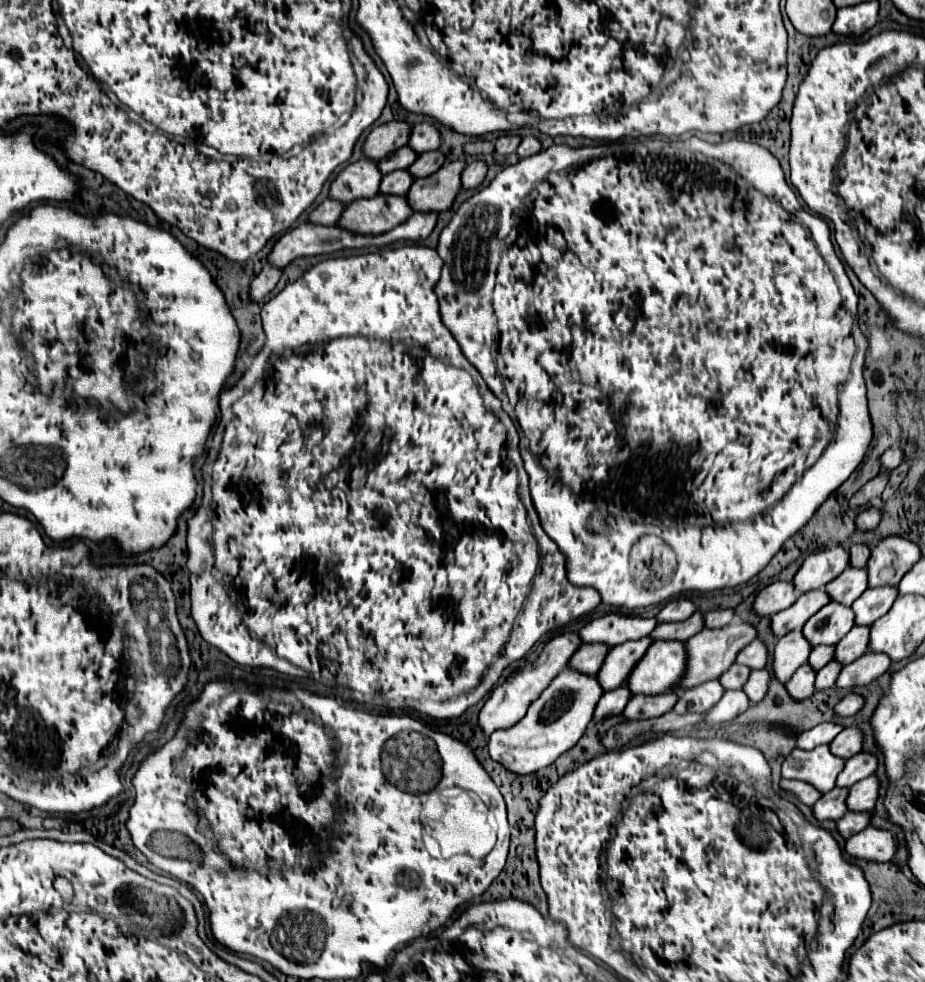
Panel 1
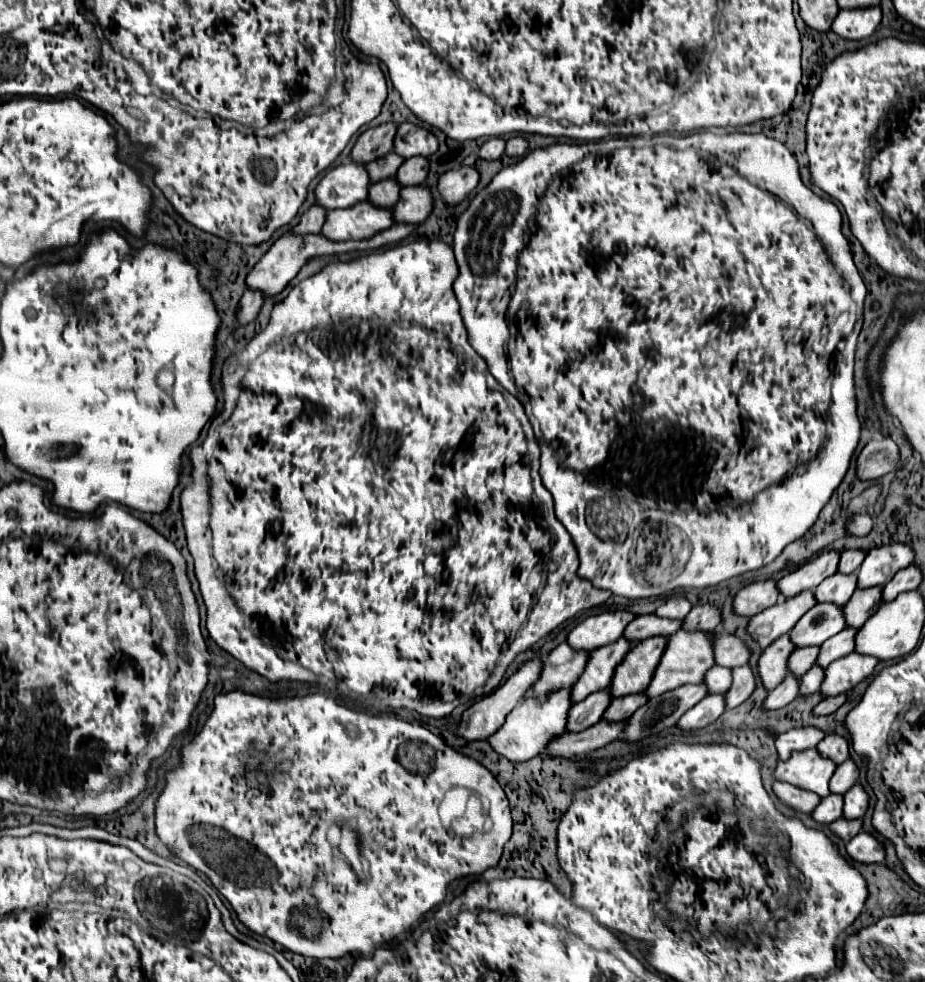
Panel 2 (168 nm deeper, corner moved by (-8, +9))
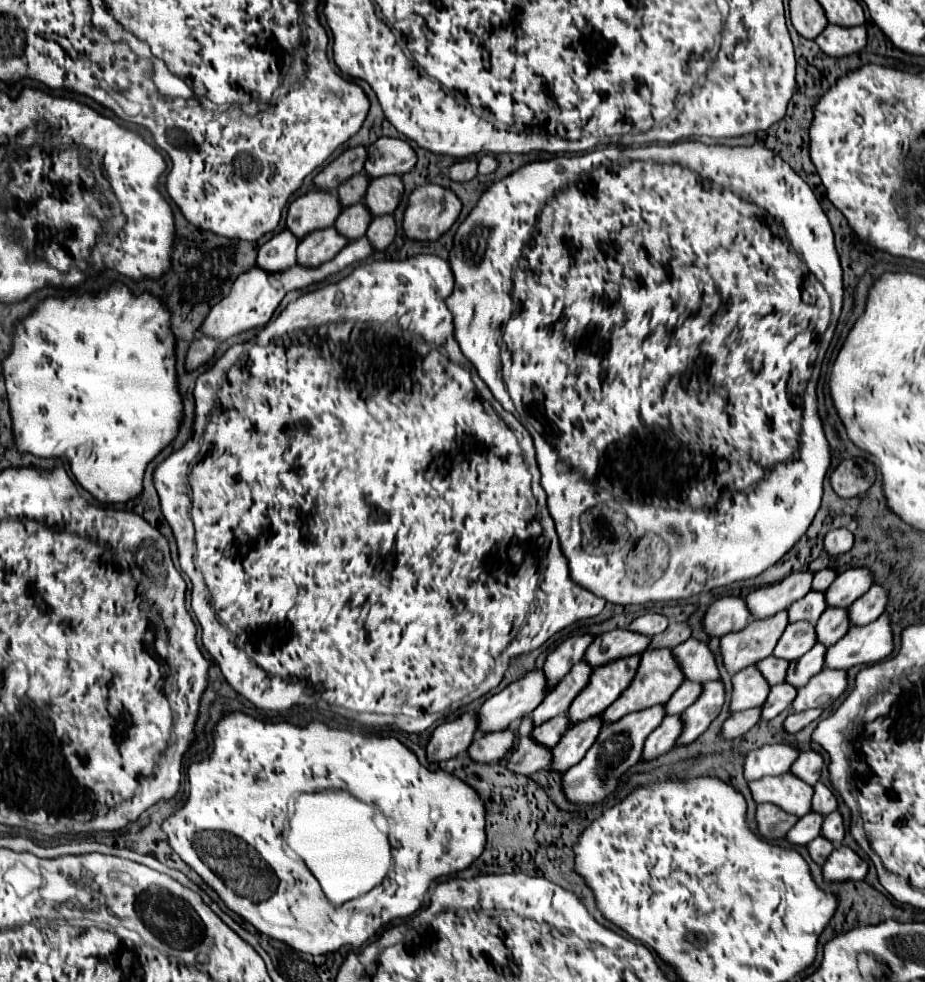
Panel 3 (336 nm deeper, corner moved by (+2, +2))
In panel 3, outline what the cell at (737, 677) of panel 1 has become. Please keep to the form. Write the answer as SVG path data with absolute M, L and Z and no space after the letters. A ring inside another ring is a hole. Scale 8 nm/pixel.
M683 681L679 685L679 689L663 705L665 715L679 715L679 711L683 711L683 707L689 707L691 703L695 703L695 695L699 695L699 691L701 691L701 683Z

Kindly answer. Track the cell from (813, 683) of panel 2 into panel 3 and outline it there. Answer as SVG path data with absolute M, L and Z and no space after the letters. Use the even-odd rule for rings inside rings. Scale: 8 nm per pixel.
M779 683L779 685L771 687L769 697L761 705L761 721L769 721L769 719L777 717L783 709L787 709L791 705L795 695L797 695L797 689L791 687L789 683Z

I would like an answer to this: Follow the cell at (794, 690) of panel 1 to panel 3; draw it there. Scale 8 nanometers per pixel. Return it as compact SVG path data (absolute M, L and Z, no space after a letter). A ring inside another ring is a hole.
M759 707L747 709L747 711L739 711L739 713L731 715L731 717L723 723L723 727L721 727L721 737L723 737L723 739L741 737L741 735L747 733L757 721L759 721Z

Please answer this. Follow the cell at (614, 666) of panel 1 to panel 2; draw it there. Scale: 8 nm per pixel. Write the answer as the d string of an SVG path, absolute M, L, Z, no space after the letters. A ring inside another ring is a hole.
M621 638L621 640L615 640L613 644L607 644L605 648L593 650L585 672L573 684L573 700L581 702L589 694L609 688L613 682L615 668L623 662L623 658L631 650L631 646L633 644L627 638Z

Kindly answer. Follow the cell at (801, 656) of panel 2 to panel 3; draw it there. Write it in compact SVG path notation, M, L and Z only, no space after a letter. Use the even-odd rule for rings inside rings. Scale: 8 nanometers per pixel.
M769 655L767 659L761 659L755 667L757 667L759 673L765 677L765 681L773 687L773 685L785 681L785 673L787 673L789 663L783 661L783 659L775 659L773 655Z

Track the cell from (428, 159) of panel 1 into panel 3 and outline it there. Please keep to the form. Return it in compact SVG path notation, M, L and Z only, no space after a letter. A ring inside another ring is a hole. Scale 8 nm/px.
M385 175L379 179L371 179L367 193L363 197L363 205L371 213L371 217L383 217L397 209L403 195L403 183L397 175Z

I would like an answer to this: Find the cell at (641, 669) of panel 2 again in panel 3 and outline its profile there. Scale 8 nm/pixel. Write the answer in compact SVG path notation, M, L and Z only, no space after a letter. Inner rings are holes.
M633 655L627 659L617 659L599 669L593 669L587 687L573 699L567 711L569 725L601 715L629 687L631 679L635 677L637 665L639 657Z

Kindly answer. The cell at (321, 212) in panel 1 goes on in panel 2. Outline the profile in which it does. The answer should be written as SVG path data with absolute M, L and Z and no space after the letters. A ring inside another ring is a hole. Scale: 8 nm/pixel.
M311 206L303 216L301 216L301 222L293 228L293 232L321 232L323 224L325 224L325 216L327 216L327 210L323 206Z

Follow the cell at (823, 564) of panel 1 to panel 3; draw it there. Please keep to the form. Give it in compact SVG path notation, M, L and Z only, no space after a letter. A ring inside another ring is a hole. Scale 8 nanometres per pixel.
M801 571L791 573L779 583L751 591L745 597L745 605L751 613L751 619L767 619L773 617L777 611L787 609L791 603L795 603L797 599L805 597L811 591L811 579L813 573Z

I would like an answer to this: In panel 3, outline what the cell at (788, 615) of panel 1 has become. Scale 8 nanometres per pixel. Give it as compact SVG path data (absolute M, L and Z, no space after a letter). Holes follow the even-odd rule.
M779 611L769 619L749 621L745 629L723 635L721 657L727 673L735 675L741 669L751 667L757 661L769 657L785 627L787 627L787 613Z

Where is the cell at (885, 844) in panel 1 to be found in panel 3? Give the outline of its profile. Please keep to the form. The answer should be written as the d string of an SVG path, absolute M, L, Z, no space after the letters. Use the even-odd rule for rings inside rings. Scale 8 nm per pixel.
M837 847L825 861L823 879L829 883L861 881L867 875L867 863L849 847Z

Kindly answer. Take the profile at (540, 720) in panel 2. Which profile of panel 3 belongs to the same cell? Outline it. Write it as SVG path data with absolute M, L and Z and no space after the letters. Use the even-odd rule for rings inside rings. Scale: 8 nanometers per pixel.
M511 729L491 735L475 735L467 753L475 763L495 763L507 755L515 745L515 735Z

